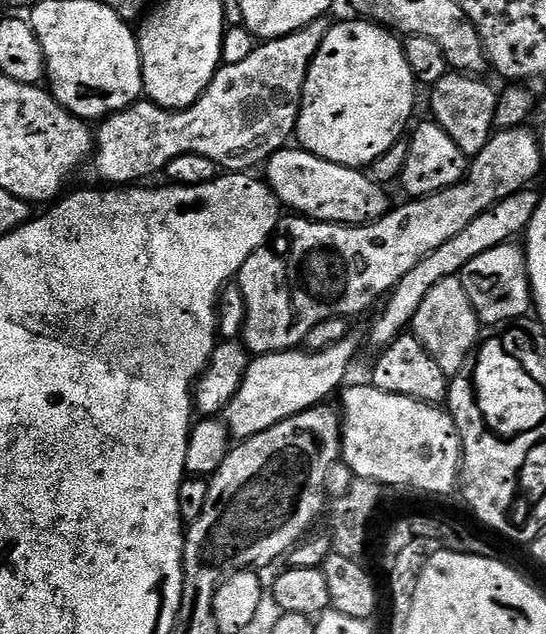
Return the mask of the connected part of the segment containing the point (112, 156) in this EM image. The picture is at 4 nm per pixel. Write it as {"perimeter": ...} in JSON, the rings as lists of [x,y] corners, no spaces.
{"perimeter":[[[322,17],[306,22],[305,26],[300,27],[298,31],[291,32],[290,35],[283,35],[280,37],[270,38],[270,43],[254,46],[253,52],[245,61],[239,64],[224,64],[217,68],[216,73],[213,75],[212,81],[209,83],[209,88],[202,93],[202,95],[192,103],[191,106],[186,107],[179,111],[170,111],[161,107],[158,103],[151,103],[148,101],[138,101],[132,103],[130,107],[125,107],[121,111],[116,111],[100,120],[99,126],[95,131],[95,150],[91,156],[91,167],[97,170],[97,175],[102,179],[102,184],[105,185],[133,185],[139,179],[147,177],[148,174],[155,173],[156,171],[164,171],[168,168],[171,161],[175,161],[175,157],[183,157],[184,155],[202,155],[208,159],[214,159],[218,168],[224,169],[229,173],[249,173],[260,165],[268,164],[270,157],[275,151],[280,151],[282,147],[286,146],[294,138],[297,130],[297,114],[301,112],[301,94],[303,93],[303,85],[305,78],[309,72],[310,67],[313,66],[313,59],[317,55],[317,50],[323,45],[323,41],[327,37],[331,23],[328,18]]]}

